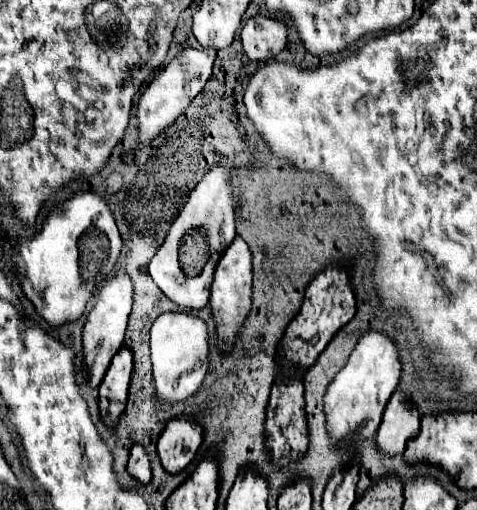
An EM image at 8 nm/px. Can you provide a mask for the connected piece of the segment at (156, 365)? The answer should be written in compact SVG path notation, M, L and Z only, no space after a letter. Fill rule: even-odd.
M173 312L161 314L151 326L151 362L155 394L163 400L185 400L205 380L209 372L209 330L207 324L193 314Z

